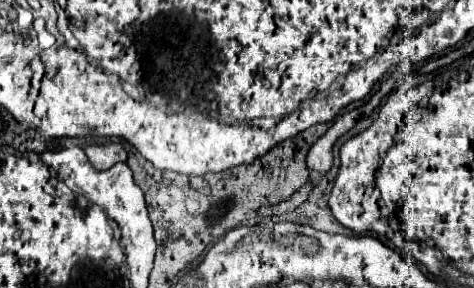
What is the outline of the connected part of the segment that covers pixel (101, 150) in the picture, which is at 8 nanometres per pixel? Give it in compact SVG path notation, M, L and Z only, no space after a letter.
M120 142L102 144L102 146L86 146L84 152L96 170L108 170L118 162L126 162L126 150Z

